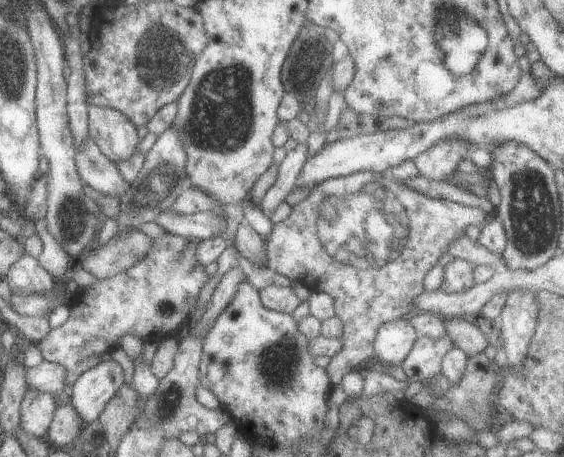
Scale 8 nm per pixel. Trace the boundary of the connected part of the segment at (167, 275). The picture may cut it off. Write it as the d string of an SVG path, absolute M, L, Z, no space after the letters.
M175 234L159 235L153 238L149 251L143 259L139 259L129 269L102 280L94 279L88 286L78 290L68 304L69 314L66 321L51 328L36 344L41 351L41 357L50 363L59 363L65 369L65 385L68 388L84 371L97 365L108 356L109 349L117 347L122 332L127 332L142 342L146 338L160 341L162 335L170 336L177 325L193 313L199 289L203 287L209 276L204 266L198 263L194 253L202 238L176 236Z

